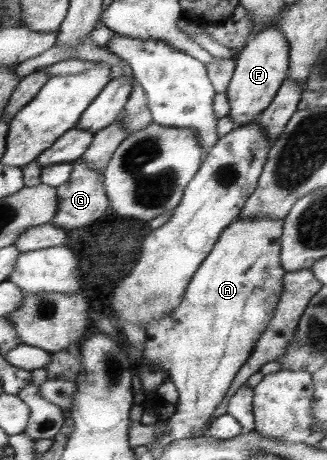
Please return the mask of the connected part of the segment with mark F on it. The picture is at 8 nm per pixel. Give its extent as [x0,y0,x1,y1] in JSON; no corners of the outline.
[227,22,290,127]

